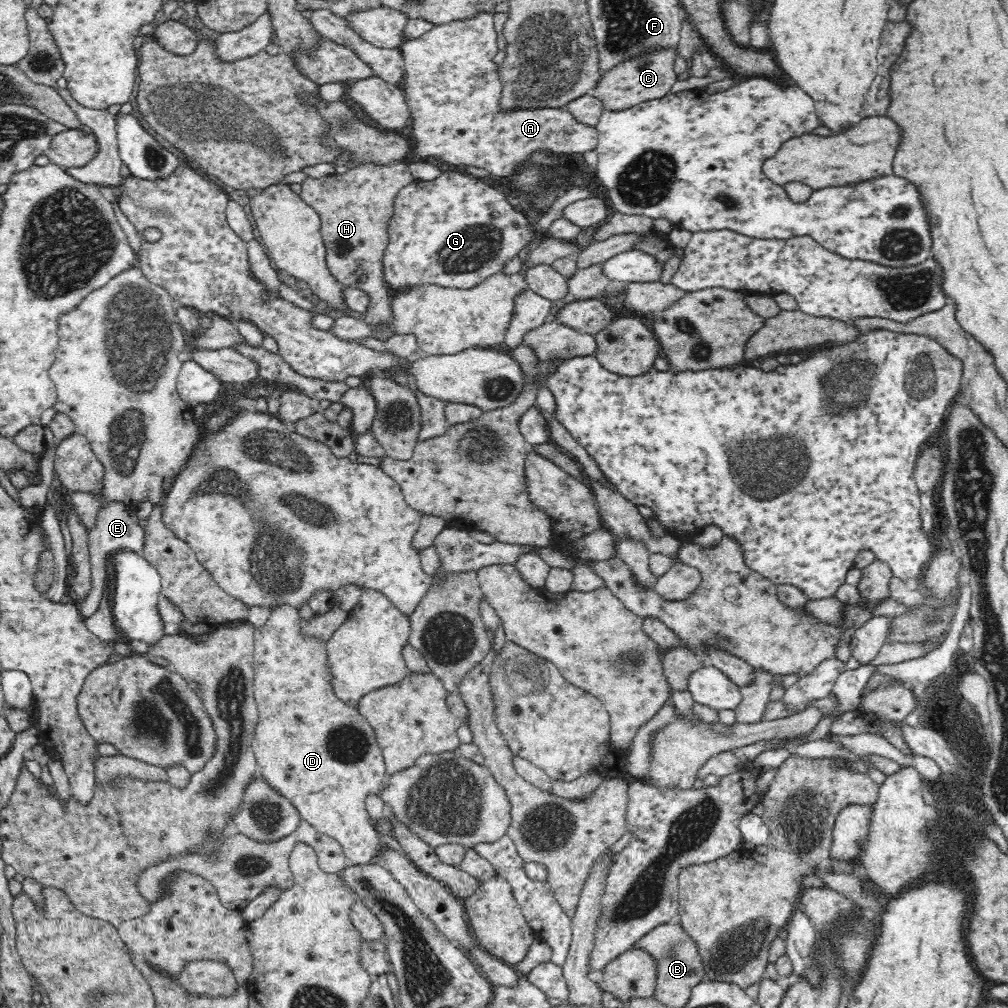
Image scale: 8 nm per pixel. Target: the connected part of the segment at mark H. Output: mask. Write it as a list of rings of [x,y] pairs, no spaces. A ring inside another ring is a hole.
[[[409,161],[390,165],[361,164],[344,174],[322,178],[307,177],[299,195],[320,216],[321,237],[326,249],[326,262],[331,273],[345,287],[368,293],[368,308],[363,319],[368,324],[386,324],[392,320],[392,290],[384,281],[384,253],[389,241],[388,223],[394,214],[393,204],[398,191],[414,182]]]

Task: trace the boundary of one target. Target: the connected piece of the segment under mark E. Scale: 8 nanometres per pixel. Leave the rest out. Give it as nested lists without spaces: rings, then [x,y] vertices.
[[[106,502],[96,516],[96,526],[89,529],[87,534],[90,547],[90,561],[91,561],[91,589],[85,596],[85,599],[79,601],[77,607],[82,616],[87,619],[92,616],[100,606],[102,596],[104,595],[104,582],[108,574],[106,573],[106,562],[116,552],[123,550],[136,551],[139,554],[144,550],[145,528],[138,525],[139,518],[130,507],[122,502]]]

